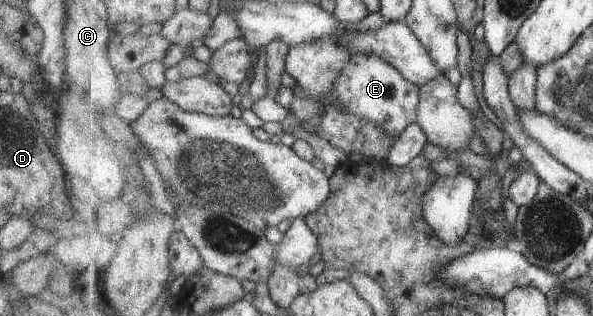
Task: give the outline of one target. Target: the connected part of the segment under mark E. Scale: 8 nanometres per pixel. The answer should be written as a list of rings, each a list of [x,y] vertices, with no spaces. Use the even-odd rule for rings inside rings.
[[[356,53],[339,73],[338,81],[326,97],[332,105],[338,105],[348,113],[376,121],[390,139],[397,140],[408,125],[418,121],[421,87],[406,79],[399,69],[384,61],[384,57]]]

